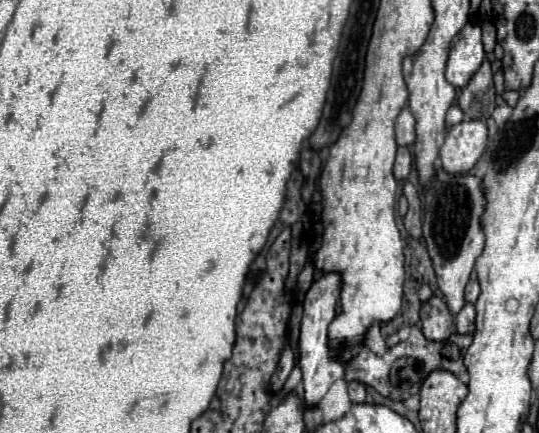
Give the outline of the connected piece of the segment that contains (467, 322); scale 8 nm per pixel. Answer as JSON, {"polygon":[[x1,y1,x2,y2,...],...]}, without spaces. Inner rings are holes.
{"polygon":[[465,304,463,310,455,316,457,334,473,334,475,332,475,306]]}

